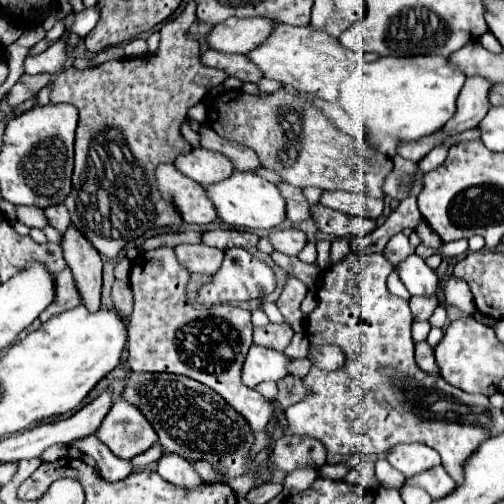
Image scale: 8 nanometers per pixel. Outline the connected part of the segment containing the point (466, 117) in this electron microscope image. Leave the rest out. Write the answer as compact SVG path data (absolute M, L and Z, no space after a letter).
M468 77L460 95L458 95L458 109L456 115L444 125L444 131L448 137L458 135L466 129L478 127L478 123L486 117L490 109L490 89L494 87L492 81L486 81L484 77Z

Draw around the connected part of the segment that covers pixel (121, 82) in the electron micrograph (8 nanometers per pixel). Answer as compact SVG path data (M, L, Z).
M190 1L178 17L162 25L160 47L156 53L148 53L150 57L106 61L98 67L84 71L68 67L52 79L50 101L70 103L78 109L80 115L76 129L76 165L72 175L72 193L66 197L64 205L68 207L76 229L80 229L86 235L86 239L98 249L98 253L106 259L116 257L126 243L144 235L148 229L164 225L180 227L184 223L176 207L164 201L158 191L154 177L156 151L158 151L158 165L174 163L178 155L190 153L192 151L190 143L180 135L180 125L188 109L200 103L202 97L212 87L222 85L230 77L222 69L206 67L200 63L200 43L186 37L194 21L196 21L196 3Z

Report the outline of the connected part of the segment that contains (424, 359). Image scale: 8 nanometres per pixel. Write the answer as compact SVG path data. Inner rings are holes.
M424 341L424 343L418 343L416 345L416 363L418 367L424 371L424 373L434 373L438 375L438 365L434 361L434 351L430 349L430 345Z

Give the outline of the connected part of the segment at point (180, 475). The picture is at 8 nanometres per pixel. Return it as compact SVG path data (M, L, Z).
M164 453L158 461L158 469L156 469L166 481L178 485L178 487L194 487L194 485L200 485L202 479L196 475L196 471L192 469L192 465L174 455L174 453Z

